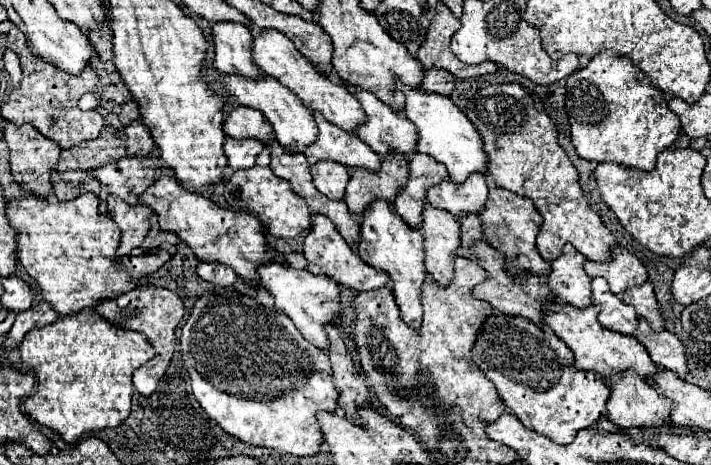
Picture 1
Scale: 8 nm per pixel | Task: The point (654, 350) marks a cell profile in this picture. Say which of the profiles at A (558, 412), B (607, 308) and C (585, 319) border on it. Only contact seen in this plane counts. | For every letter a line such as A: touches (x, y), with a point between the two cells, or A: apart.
A: apart
B: touches (636, 326)
C: touches (646, 351)

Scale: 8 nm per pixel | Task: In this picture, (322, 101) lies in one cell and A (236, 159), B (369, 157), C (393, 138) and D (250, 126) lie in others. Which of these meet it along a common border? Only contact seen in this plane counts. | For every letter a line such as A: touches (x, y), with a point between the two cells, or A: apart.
A: apart
B: touches (332, 123)
C: touches (358, 103)
D: apart

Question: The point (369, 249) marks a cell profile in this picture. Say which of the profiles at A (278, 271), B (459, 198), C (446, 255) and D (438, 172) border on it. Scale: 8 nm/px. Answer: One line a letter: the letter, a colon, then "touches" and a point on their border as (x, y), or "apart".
A: apart
B: apart
C: touches (423, 251)
D: touches (402, 217)

